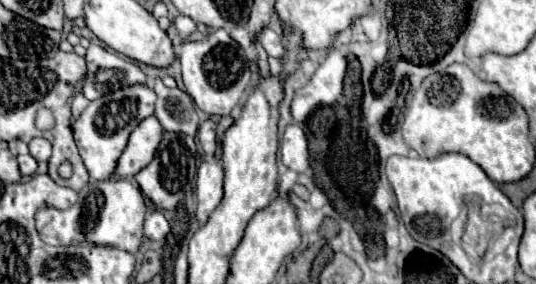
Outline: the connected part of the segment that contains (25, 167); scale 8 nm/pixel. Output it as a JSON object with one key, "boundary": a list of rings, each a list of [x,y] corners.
{"boundary":[[[26,154],[26,156],[18,156],[18,164],[20,164],[20,172],[22,172],[22,176],[32,176],[32,174],[36,172],[36,168],[38,168],[36,160],[34,160],[30,154]]]}

